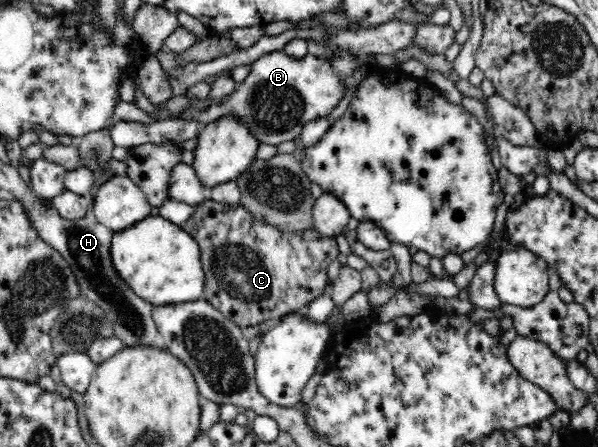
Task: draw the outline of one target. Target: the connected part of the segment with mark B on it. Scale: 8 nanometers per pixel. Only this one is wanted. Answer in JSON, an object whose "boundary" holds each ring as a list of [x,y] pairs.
{"boundary":[[[281,50],[270,51],[250,65],[244,81],[237,83],[220,105],[204,111],[183,111],[176,116],[198,118],[202,127],[220,117],[231,117],[245,125],[259,143],[277,146],[298,136],[307,121],[330,113],[343,99],[344,93],[346,90],[332,72],[329,60],[317,59],[309,54],[304,58],[294,58]]]}

